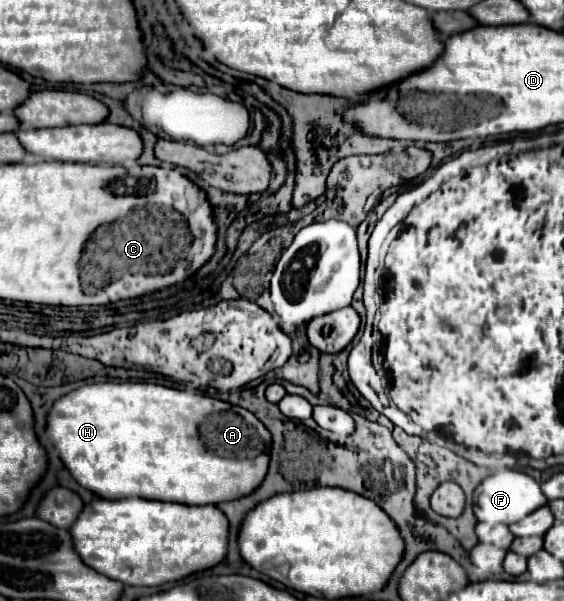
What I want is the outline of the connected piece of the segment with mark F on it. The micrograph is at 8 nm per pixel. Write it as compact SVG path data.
M500 469L476 487L474 513L476 513L478 521L484 521L484 523L512 525L512 523L524 519L526 515L530 515L532 511L540 509L542 505L546 505L546 501L548 499L540 491L540 485L530 475L516 471L516 469Z

